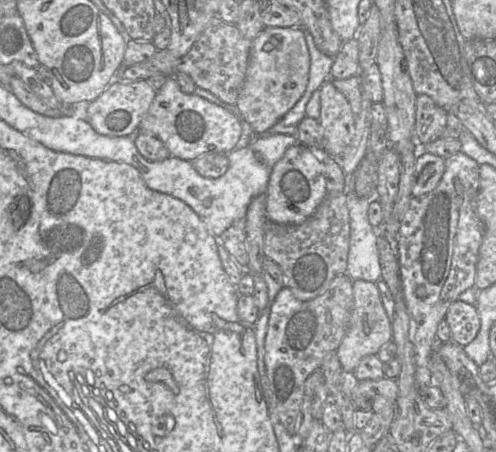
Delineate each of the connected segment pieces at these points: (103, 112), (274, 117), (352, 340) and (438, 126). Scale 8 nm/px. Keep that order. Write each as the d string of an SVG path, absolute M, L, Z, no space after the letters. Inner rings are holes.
M119 80L109 84L95 100L87 105L86 120L100 134L108 136L134 136L156 94L157 91L152 88L147 80Z
M264 27L252 40L246 77L236 105L255 135L270 130L303 96L308 85L310 56L301 27Z
M352 281L353 309L346 333L336 350L343 371L353 372L361 359L367 355L377 355L383 345L391 341L391 322L384 310L380 293L375 283Z
M417 95L415 103L414 139L421 145L441 138L447 126L448 112L427 95Z

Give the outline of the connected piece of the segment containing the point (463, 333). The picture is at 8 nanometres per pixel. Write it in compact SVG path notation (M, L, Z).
M460 300L451 303L444 320L450 329L451 341L460 346L472 342L480 329L476 307Z

